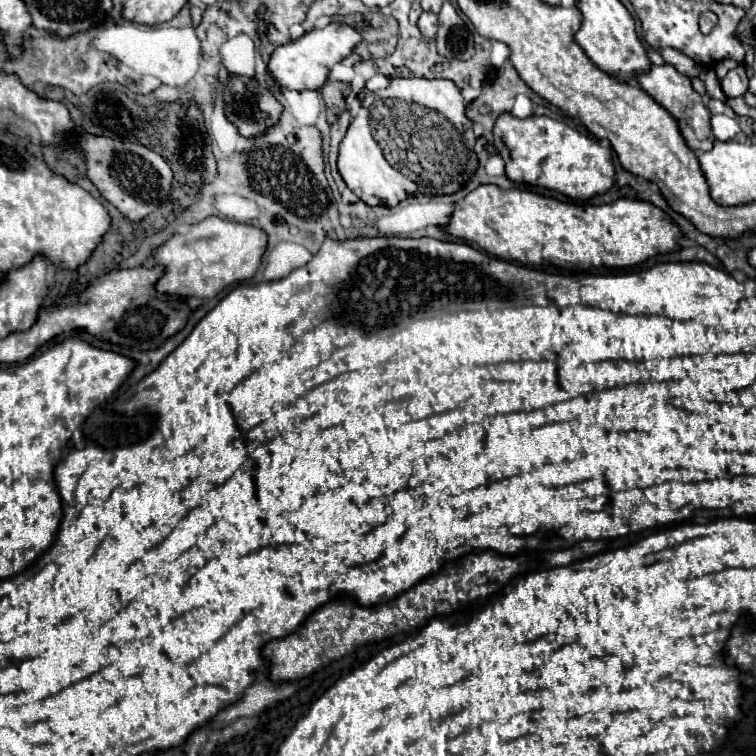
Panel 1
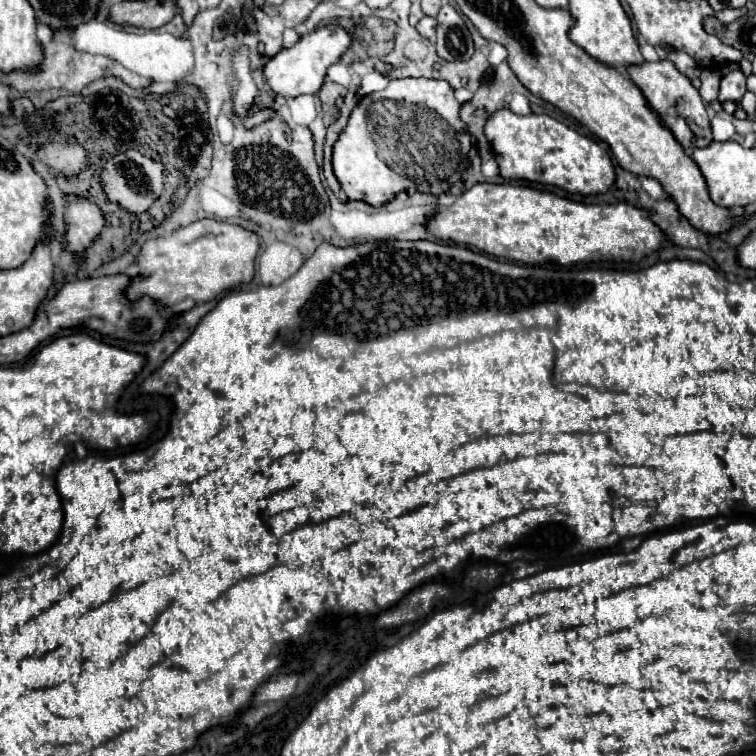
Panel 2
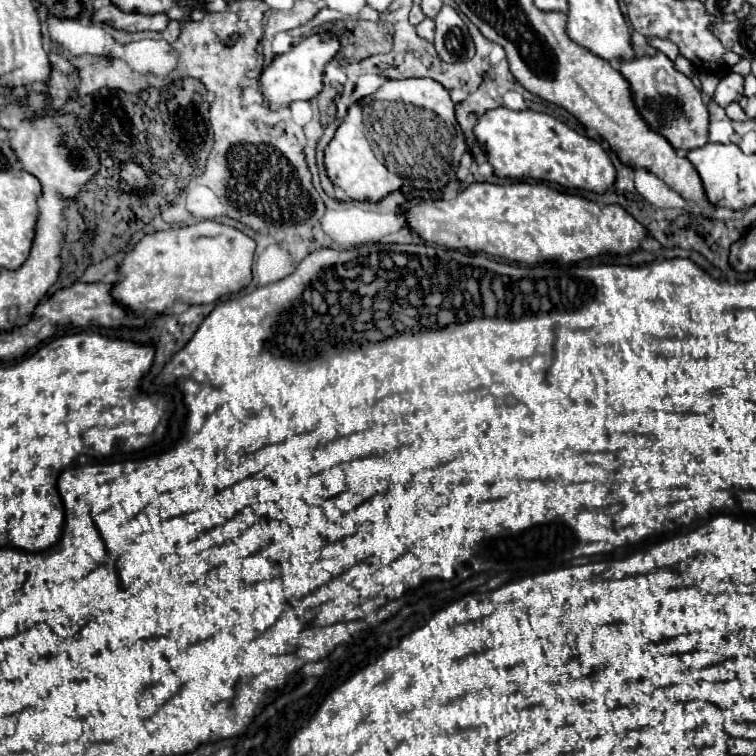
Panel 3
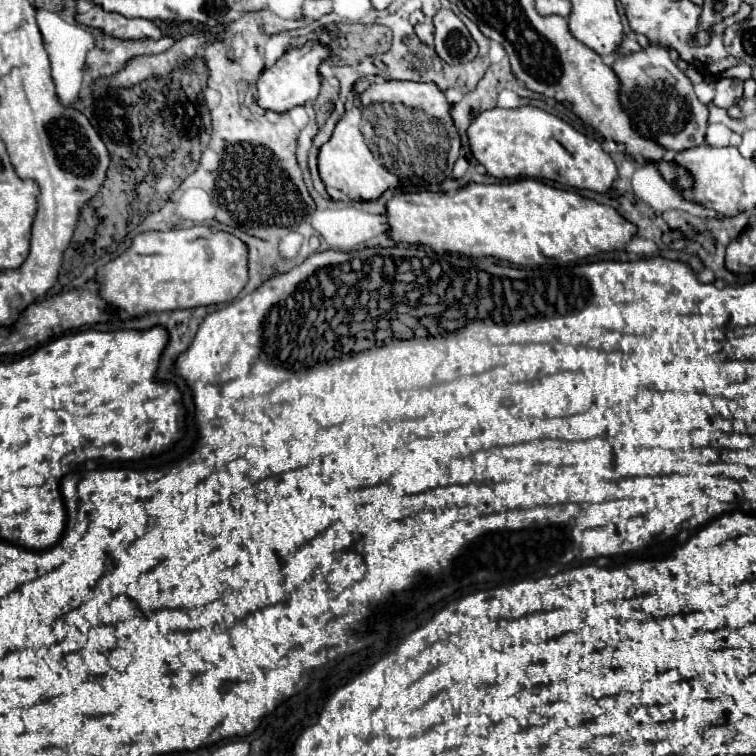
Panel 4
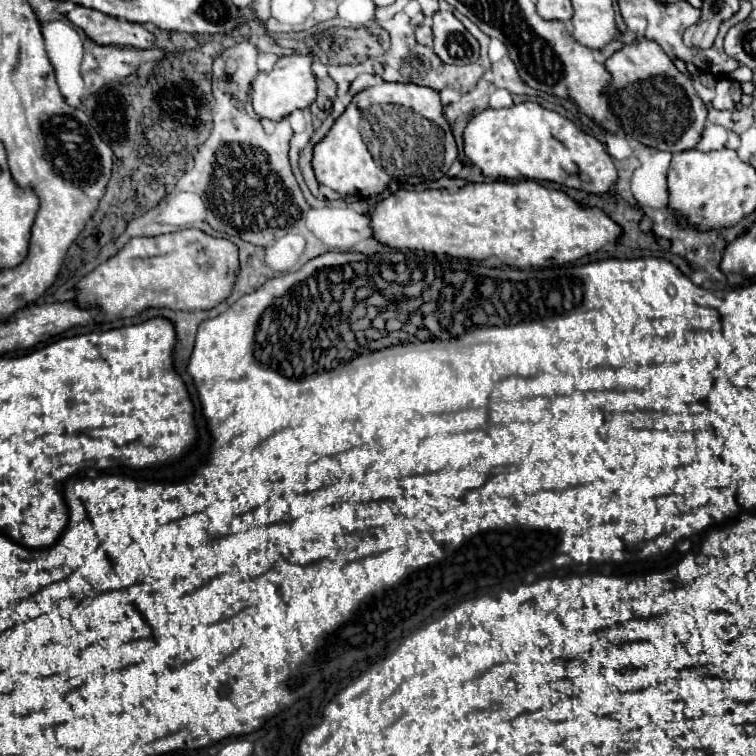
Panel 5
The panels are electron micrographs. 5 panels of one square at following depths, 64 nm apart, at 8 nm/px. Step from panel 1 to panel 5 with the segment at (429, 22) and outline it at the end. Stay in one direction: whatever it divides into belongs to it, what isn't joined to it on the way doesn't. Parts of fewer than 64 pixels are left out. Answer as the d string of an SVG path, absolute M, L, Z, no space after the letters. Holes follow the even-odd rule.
M428 24L416 26L416 40L424 46L432 46L432 28Z

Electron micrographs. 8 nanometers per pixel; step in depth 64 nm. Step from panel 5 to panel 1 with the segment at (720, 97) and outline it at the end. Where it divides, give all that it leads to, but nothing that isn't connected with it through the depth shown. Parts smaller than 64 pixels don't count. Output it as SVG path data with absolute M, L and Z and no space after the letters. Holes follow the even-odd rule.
M740 64L736 68L732 68L724 78L722 78L722 92L724 96L744 96L748 90L748 76L746 76L746 68Z

